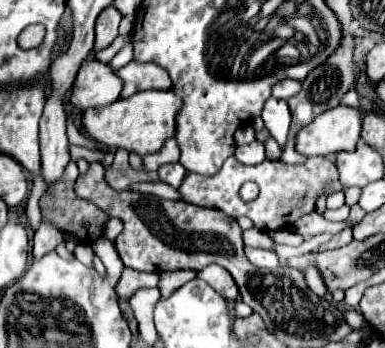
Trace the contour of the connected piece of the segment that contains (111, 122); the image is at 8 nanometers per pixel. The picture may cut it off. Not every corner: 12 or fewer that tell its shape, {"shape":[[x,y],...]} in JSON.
{"shape":[[147,90],[81,116],[85,132],[139,156],[175,136],[181,98]]}

